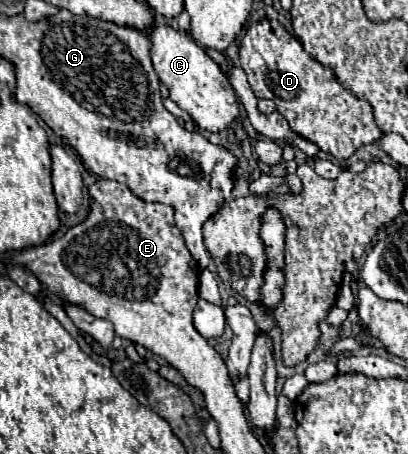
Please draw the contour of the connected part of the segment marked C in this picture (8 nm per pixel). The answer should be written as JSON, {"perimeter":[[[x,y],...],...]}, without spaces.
{"perimeter":[[[155,26],[149,34],[151,60],[159,80],[169,88],[169,98],[185,110],[201,130],[219,132],[227,128],[239,114],[237,96],[221,68],[197,46],[187,34],[171,26]]]}

